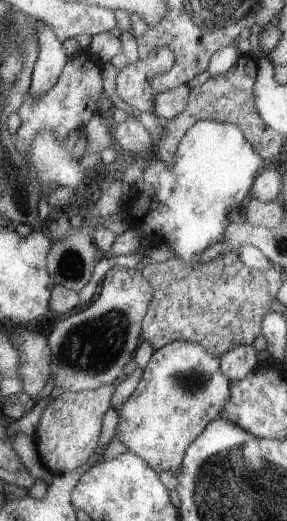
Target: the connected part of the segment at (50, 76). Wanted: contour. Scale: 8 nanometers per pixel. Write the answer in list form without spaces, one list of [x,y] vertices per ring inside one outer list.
[[[38,21],[38,42],[40,43],[40,54],[34,67],[32,86],[28,91],[28,97],[31,100],[34,98],[39,100],[57,85],[70,60],[59,36],[49,24],[43,21]]]

